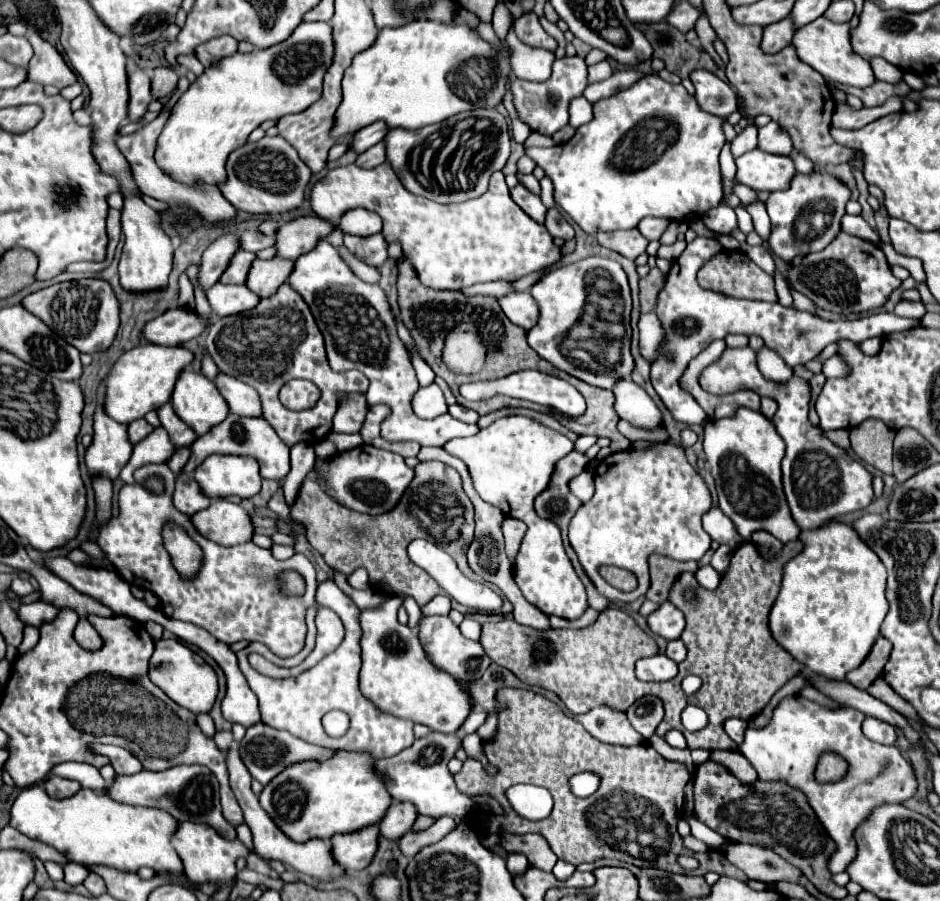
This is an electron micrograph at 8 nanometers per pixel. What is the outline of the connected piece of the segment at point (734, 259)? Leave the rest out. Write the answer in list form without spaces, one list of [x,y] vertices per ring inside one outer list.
[[[720,250],[718,254],[714,254],[712,260],[706,260],[698,271],[697,281],[702,288],[716,290],[736,298],[752,298],[752,300],[766,300],[766,302],[778,300],[774,290],[774,278],[766,274],[762,268],[758,268],[748,256],[744,256],[742,250]]]

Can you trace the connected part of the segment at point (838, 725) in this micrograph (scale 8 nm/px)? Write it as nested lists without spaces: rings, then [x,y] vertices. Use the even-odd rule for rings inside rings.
[[[786,698],[774,708],[770,724],[764,728],[748,728],[744,742],[738,746],[756,768],[760,780],[786,780],[808,796],[816,816],[838,844],[836,854],[828,862],[832,874],[844,872],[856,858],[854,830],[876,806],[904,804],[918,790],[914,768],[902,758],[898,748],[870,742],[862,734],[862,720],[864,714],[854,708],[826,708],[818,702],[790,702],[790,698]],[[824,752],[834,752],[848,764],[846,774],[838,782],[820,784],[814,778],[818,758]]]

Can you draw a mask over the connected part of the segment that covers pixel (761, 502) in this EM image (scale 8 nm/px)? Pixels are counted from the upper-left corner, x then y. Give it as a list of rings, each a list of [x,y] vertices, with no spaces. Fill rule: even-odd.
[[[740,408],[734,418],[706,422],[704,454],[716,482],[718,506],[734,520],[744,540],[750,540],[750,534],[756,530],[770,532],[782,544],[800,536],[802,530],[792,520],[782,488],[780,462],[784,458],[784,440],[768,418],[760,412]]]

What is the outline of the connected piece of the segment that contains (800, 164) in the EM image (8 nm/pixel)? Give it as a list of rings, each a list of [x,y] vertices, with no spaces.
[[[794,150],[794,152],[790,154],[790,158],[796,162],[796,170],[798,170],[798,172],[812,172],[814,164],[812,164],[804,154],[800,154],[800,152]]]

